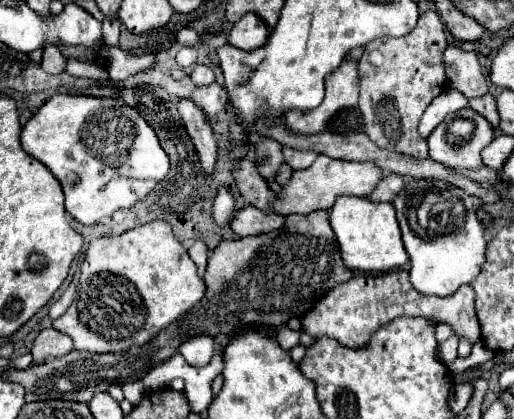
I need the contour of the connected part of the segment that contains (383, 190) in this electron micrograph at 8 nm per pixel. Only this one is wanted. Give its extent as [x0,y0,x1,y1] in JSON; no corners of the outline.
[368,174,406,202]

